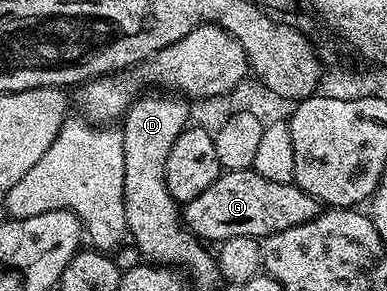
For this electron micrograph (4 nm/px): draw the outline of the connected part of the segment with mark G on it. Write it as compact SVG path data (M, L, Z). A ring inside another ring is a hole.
M253 168L241 171L220 172L213 182L197 199L182 206L181 216L184 226L203 243L218 243L233 239L237 235L260 239L309 223L321 212L321 203L313 195L292 183L273 183ZM212 241L212 242L211 242Z

